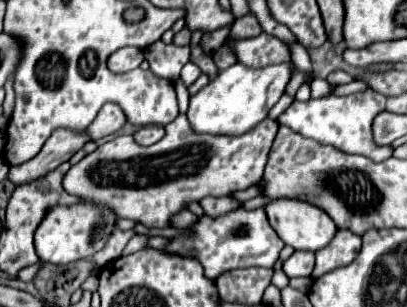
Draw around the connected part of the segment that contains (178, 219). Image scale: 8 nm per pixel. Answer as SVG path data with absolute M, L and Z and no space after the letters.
M181 210L179 214L175 214L175 218L171 218L175 222L173 228L187 228L193 226L193 222L197 222L197 216L193 216L189 210Z

